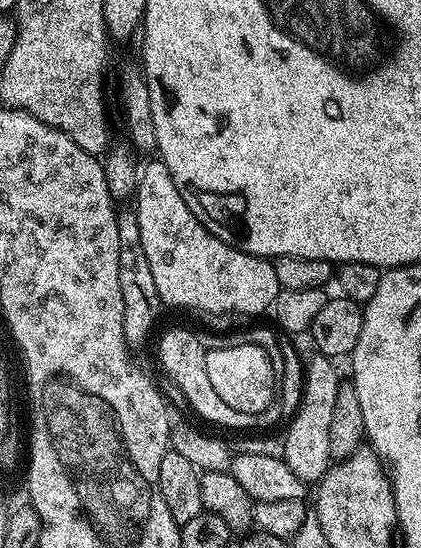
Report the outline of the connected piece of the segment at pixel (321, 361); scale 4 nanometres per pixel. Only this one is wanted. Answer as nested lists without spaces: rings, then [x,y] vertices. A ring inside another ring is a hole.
[[[312,355],[307,364],[307,373],[303,380],[303,397],[299,400],[299,409],[287,428],[282,433],[284,442],[283,461],[297,474],[297,478],[308,482],[318,482],[331,467],[333,461],[329,454],[329,426],[333,422],[333,406],[337,406],[337,394],[341,387],[339,372],[335,369],[336,361],[330,356]]]

